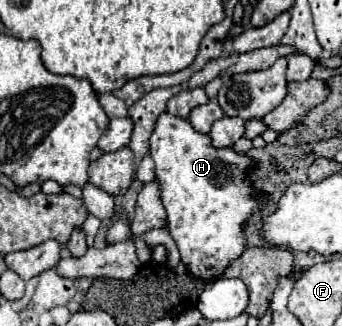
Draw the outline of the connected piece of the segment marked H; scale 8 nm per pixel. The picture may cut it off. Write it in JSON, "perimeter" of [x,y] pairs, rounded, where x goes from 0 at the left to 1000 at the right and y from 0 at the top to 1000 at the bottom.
{"perimeter":[[[500,350],[465,356],[436,436],[442,436],[442,485],[453,497],[453,546],[471,571],[471,620],[488,650],[477,706],[494,712],[500,730],[512,736],[529,779],[529,804],[541,810],[558,847],[599,865],[640,859],[658,822],[711,779],[722,675],[787,607],[775,589],[751,583],[722,546],[722,515],[746,515],[751,491],[728,485],[722,472],[699,472],[681,454],[629,454],[617,442],[611,411],[588,411],[564,399],[553,368]]]}

